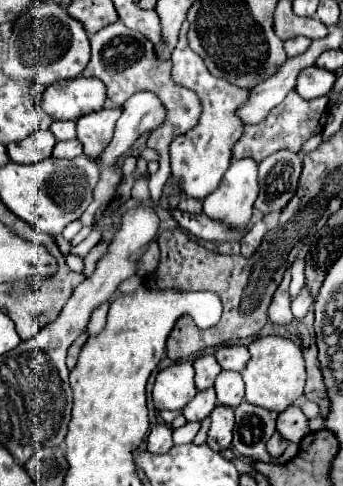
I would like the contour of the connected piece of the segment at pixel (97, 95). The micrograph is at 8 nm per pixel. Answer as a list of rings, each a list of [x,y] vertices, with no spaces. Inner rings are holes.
[[[74,77],[58,81],[44,91],[42,109],[58,121],[76,121],[84,115],[104,109],[106,85],[100,79]]]

